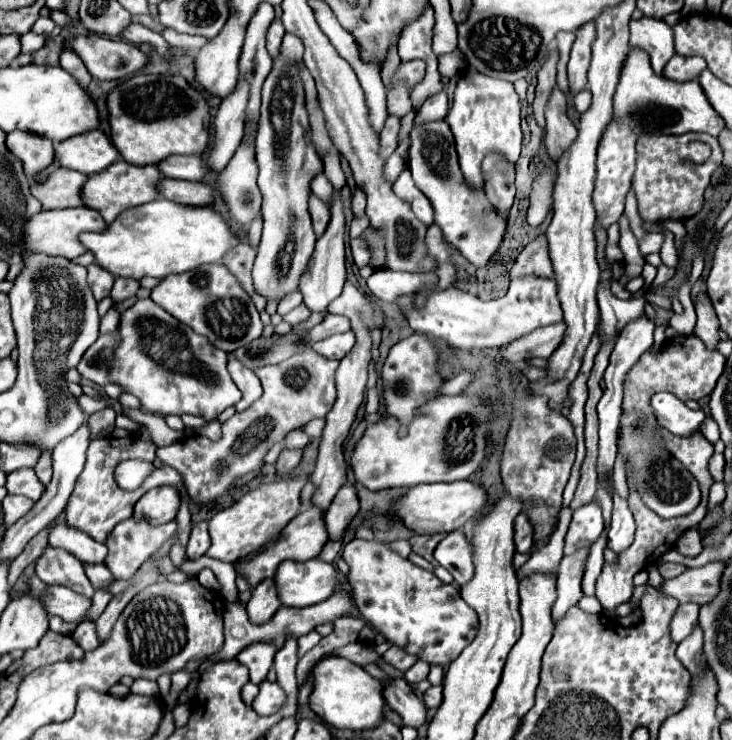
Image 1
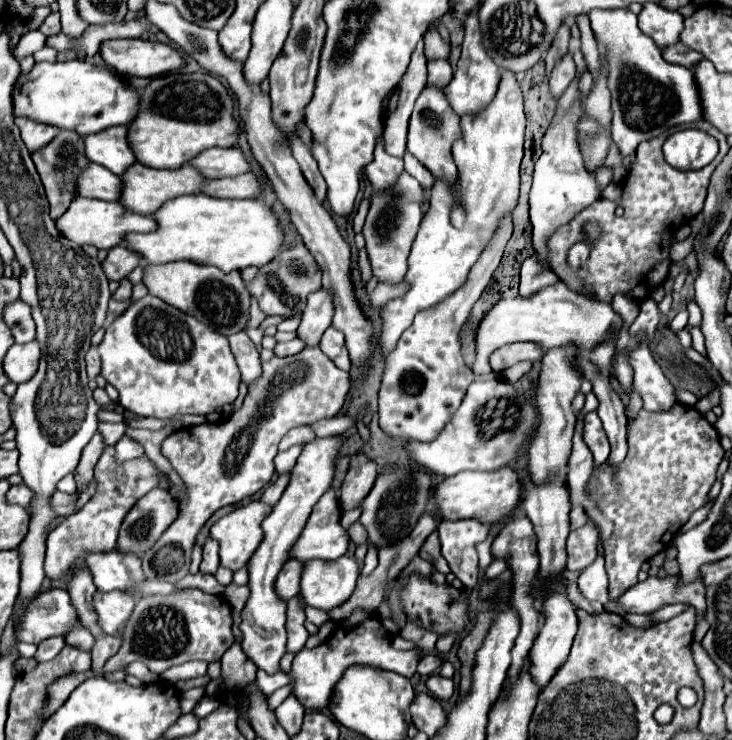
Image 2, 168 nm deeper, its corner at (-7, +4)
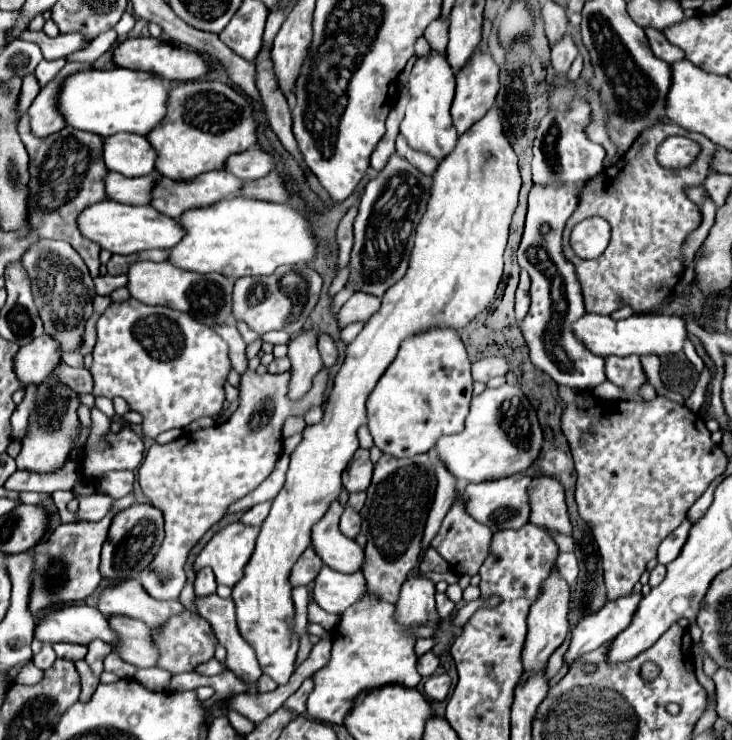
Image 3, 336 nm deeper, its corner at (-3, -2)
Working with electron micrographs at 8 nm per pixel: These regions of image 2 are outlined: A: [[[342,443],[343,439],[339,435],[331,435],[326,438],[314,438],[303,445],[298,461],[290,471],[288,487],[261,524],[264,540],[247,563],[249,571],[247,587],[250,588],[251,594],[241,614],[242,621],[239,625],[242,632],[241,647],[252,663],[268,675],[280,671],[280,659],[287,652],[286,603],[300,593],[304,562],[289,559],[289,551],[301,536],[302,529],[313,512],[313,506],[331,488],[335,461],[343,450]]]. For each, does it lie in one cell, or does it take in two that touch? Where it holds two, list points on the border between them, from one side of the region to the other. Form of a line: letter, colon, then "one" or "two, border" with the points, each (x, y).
A: two, border (288, 558), (281, 566), (273, 584), (274, 591), (285, 603)

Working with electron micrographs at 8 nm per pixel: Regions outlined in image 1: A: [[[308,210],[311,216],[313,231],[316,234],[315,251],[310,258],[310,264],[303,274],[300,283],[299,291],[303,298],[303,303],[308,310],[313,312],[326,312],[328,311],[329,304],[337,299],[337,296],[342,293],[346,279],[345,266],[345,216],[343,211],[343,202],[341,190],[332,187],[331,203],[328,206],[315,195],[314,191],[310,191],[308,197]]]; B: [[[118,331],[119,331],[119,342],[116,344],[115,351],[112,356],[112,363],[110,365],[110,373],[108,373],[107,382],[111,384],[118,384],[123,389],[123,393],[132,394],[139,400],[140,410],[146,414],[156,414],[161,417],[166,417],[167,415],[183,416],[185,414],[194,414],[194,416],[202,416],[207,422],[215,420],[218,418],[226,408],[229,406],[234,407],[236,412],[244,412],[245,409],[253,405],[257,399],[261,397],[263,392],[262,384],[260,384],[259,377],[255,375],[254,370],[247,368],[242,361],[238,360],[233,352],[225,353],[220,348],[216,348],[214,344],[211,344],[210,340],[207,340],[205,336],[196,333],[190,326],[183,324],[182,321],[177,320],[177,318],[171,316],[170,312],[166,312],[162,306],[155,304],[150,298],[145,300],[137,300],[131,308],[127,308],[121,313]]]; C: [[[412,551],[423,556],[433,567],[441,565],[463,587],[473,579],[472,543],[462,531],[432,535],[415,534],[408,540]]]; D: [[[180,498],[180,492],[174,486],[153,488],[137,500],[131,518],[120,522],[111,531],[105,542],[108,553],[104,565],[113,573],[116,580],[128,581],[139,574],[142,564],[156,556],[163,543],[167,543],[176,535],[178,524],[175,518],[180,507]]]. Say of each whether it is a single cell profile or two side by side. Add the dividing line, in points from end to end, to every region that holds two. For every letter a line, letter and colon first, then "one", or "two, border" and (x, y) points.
A: two, border (329, 206), (330, 218), (322, 233), (316, 237)
B: two, border (227, 353), (227, 370), (241, 395), (234, 406)
C: two, border (446, 533), (438, 541), (433, 551), (433, 557), (438, 564)
D: two, border (132, 516), (145, 519), (153, 526), (158, 526), (174, 519)

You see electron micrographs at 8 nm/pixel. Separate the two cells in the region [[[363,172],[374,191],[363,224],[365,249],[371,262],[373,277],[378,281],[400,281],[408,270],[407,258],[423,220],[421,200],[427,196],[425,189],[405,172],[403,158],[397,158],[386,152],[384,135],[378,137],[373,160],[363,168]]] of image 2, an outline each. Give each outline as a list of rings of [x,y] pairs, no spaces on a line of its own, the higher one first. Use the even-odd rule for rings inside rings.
[[[384,135],[378,137],[373,160],[363,168],[364,175],[372,184],[374,193],[398,184],[399,177],[404,171],[403,158],[388,154],[385,150]]]
[[[405,171],[400,175],[398,184],[372,195],[370,209],[363,224],[363,236],[373,277],[378,281],[396,282],[405,277],[408,270],[407,258],[423,220],[421,200],[426,196],[420,183]]]

